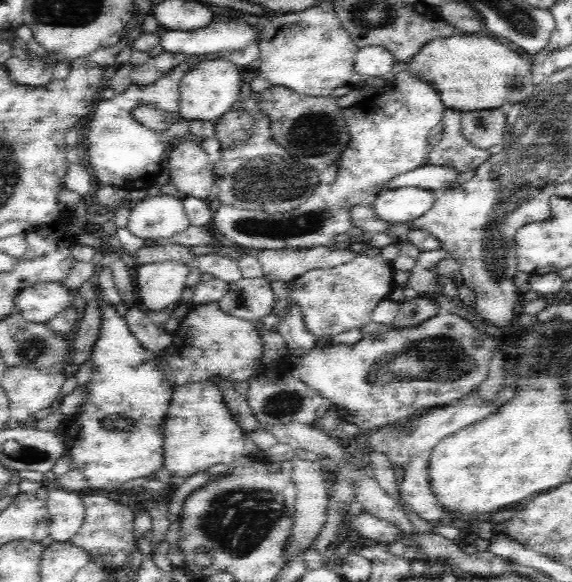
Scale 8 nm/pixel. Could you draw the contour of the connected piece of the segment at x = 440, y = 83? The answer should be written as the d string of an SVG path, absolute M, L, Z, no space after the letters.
M455 33L449 38L433 39L405 65L429 82L430 87L440 94L447 110L501 109L503 104L525 101L536 89L530 59L497 41L497 37L486 34Z

